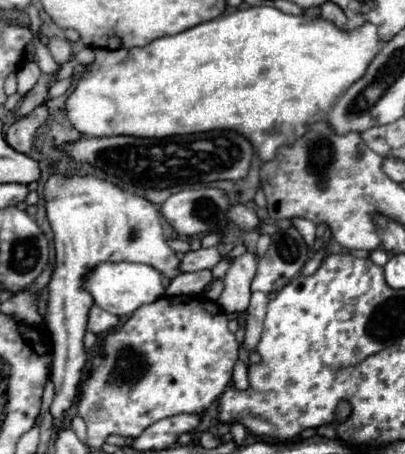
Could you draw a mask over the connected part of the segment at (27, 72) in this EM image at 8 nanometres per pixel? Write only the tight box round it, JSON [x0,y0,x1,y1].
[17,61,41,95]

